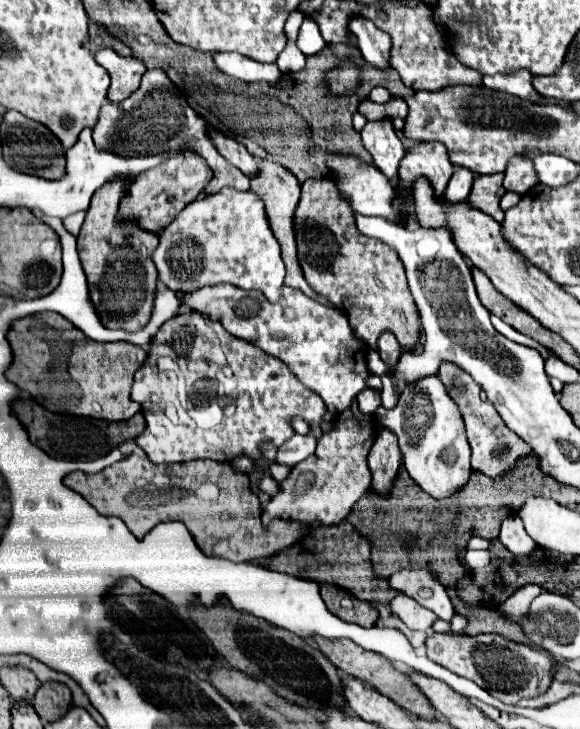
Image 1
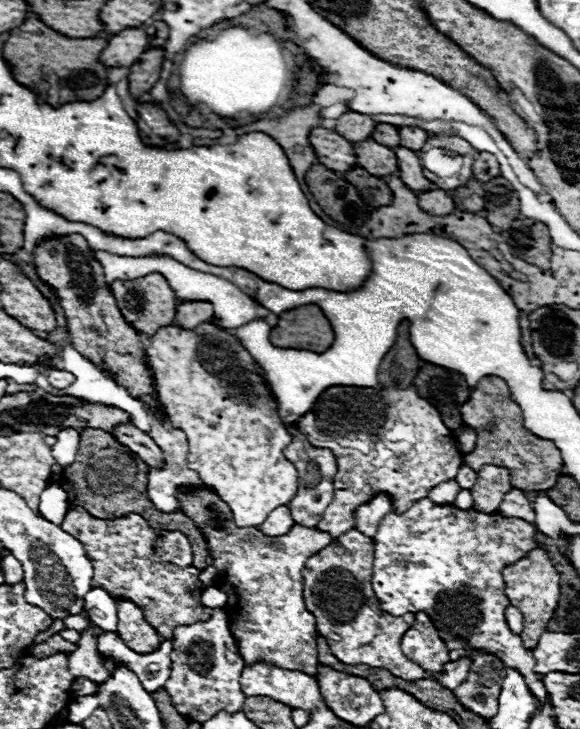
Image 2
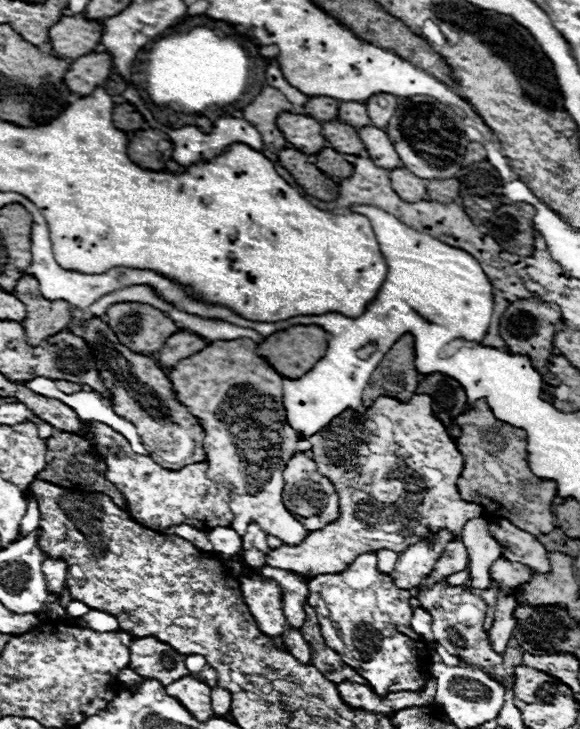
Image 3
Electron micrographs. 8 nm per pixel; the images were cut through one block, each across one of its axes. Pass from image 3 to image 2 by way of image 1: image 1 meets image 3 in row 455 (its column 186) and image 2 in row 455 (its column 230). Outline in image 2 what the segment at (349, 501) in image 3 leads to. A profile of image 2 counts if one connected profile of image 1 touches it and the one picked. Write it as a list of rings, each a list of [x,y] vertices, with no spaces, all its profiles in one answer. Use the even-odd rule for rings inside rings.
[[[330,386],[318,396],[314,408],[310,412],[306,412],[296,422],[296,426],[306,434],[306,438],[314,446],[322,446],[322,448],[328,446],[338,458],[338,474],[334,476],[334,498],[328,504],[326,512],[322,514],[322,520],[318,524],[318,530],[324,530],[324,532],[332,534],[332,538],[344,534],[344,530],[354,528],[352,510],[356,510],[356,506],[360,506],[360,502],[366,502],[368,498],[374,498],[378,492],[392,494],[392,498],[394,498],[392,510],[404,512],[414,500],[424,498],[432,486],[454,478],[458,474],[460,466],[462,466],[462,454],[456,450],[456,446],[452,442],[452,438],[454,438],[452,430],[444,426],[444,422],[440,418],[440,412],[430,402],[420,398],[418,392],[412,386],[406,388],[406,390],[398,390],[398,388],[376,390],[376,388],[360,388],[360,386]],[[306,418],[316,418],[316,426],[322,432],[330,434],[330,436],[346,434],[346,432],[370,434],[370,436],[374,436],[376,446],[368,454],[364,454],[364,452],[360,452],[356,448],[342,448],[336,442],[316,440],[310,434],[306,434]]]

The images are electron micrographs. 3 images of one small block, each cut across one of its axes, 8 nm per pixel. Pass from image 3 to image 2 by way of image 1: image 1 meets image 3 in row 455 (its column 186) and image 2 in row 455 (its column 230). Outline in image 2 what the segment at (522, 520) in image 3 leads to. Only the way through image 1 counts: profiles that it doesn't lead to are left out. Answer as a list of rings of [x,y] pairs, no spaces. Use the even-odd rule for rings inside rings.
[[[484,376],[476,388],[472,390],[468,402],[460,406],[462,420],[468,426],[476,426],[478,440],[476,450],[466,454],[464,460],[478,472],[482,464],[496,464],[510,470],[512,486],[528,492],[546,492],[556,484],[556,478],[562,472],[562,456],[560,450],[544,440],[536,438],[522,426],[520,406],[510,398],[508,386],[498,376]]]

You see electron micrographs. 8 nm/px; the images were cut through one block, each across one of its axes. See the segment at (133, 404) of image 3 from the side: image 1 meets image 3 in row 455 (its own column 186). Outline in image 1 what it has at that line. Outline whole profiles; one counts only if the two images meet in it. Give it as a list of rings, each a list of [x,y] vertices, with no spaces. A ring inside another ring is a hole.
[[[190,150],[176,152],[156,168],[146,170],[134,178],[128,188],[128,196],[120,204],[122,218],[136,218],[144,230],[162,232],[186,204],[190,204],[204,192],[212,176],[214,174],[210,172],[210,166],[206,164],[206,160],[202,160],[202,156]]]

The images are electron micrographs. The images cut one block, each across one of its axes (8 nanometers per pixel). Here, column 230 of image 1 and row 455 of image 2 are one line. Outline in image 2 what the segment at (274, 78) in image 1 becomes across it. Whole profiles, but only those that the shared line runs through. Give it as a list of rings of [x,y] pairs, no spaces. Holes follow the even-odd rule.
[[[68,428],[68,430],[62,430],[56,438],[58,438],[58,442],[52,448],[52,456],[54,456],[56,464],[64,470],[66,466],[70,466],[76,460],[76,454],[80,448],[80,432],[74,428]]]

